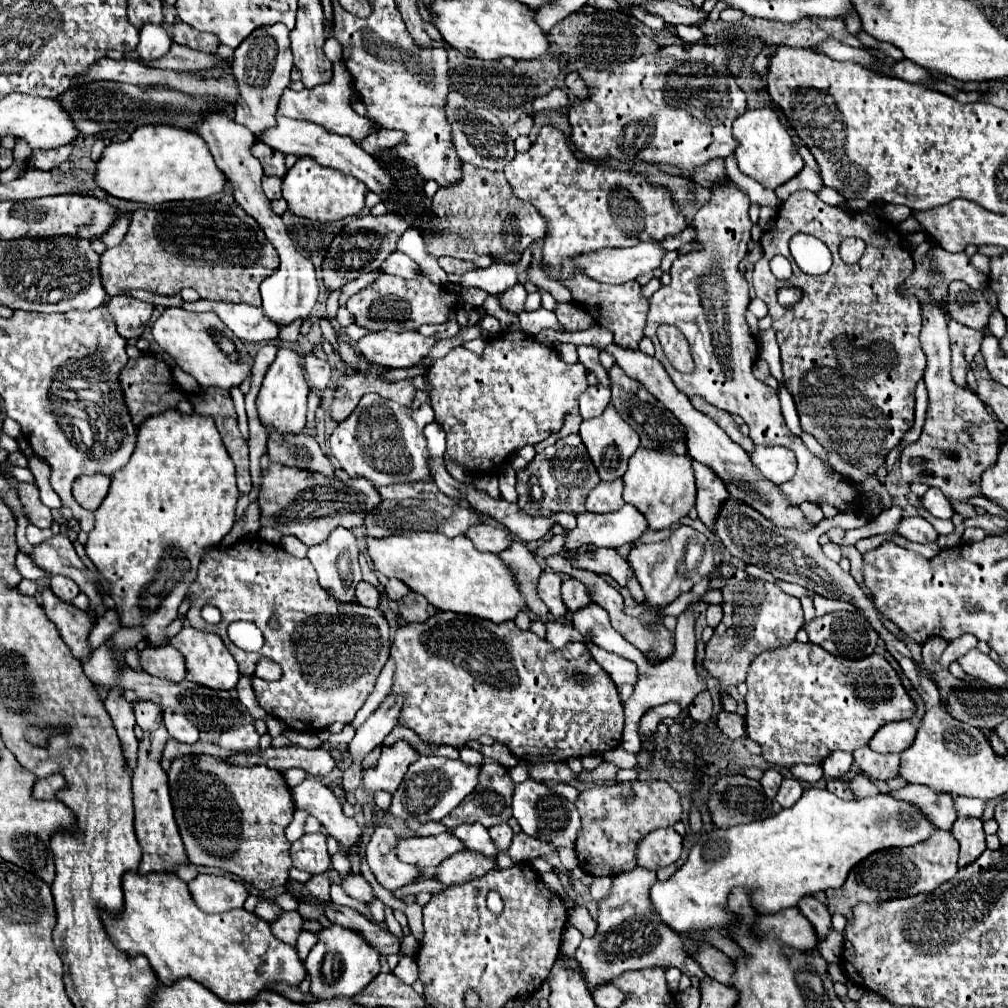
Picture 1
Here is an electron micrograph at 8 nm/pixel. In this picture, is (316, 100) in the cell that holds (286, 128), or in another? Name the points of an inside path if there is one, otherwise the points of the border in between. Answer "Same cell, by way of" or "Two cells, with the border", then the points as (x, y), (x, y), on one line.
Two cells, with the border (276, 114), (293, 119), (311, 121), (311, 123), (316, 123), (331, 133), (350, 137), (359, 144)

